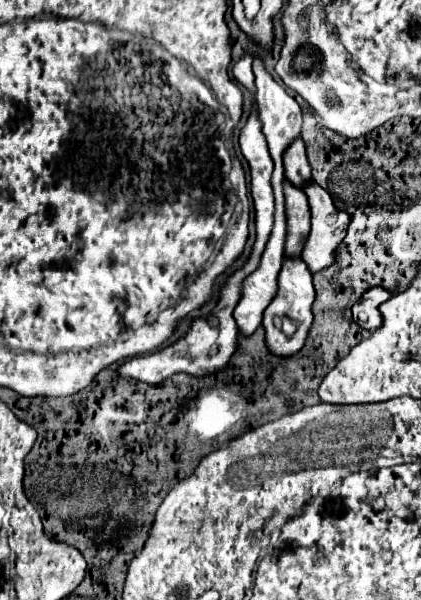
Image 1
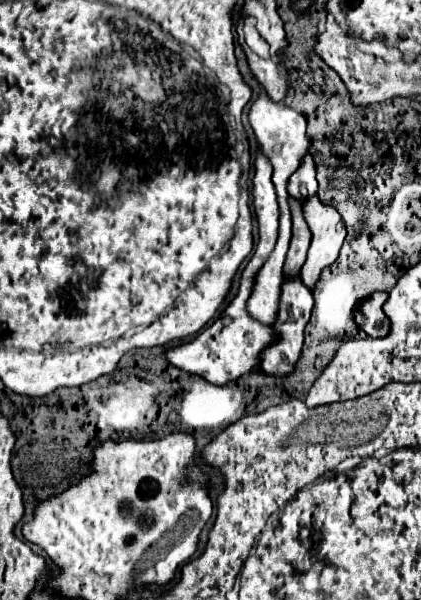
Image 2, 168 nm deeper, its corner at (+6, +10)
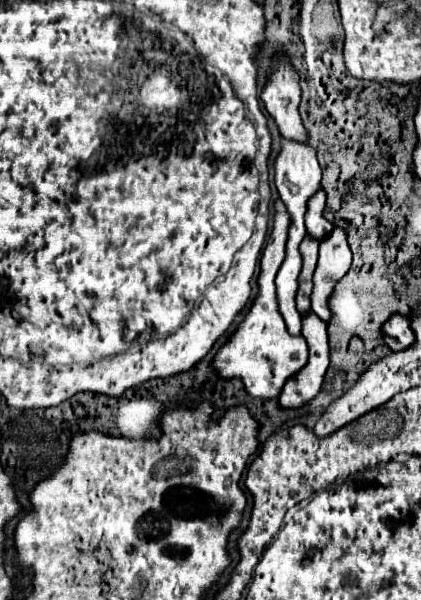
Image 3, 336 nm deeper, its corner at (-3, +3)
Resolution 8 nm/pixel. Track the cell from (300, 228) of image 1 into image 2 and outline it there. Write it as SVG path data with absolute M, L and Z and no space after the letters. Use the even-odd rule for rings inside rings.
M293 198L289 200L289 204L291 204L291 214L293 214L293 238L291 238L291 246L289 246L287 260L285 260L285 276L297 278L299 270L305 262L305 256L307 256L311 232L309 232L305 218L303 218L301 206L297 206L297 202L293 202Z

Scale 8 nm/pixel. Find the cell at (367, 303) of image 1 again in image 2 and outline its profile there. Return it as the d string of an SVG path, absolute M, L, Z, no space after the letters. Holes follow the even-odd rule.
M387 292L371 294L371 298L361 302L355 312L357 314L355 322L371 338L385 338L391 330L391 322L383 312L383 302L387 300L387 296L389 296Z

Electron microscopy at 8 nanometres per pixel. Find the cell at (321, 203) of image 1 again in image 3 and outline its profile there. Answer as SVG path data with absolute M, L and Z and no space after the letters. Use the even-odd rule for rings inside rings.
M334 227L330 231L330 237L324 237L320 243L320 257L314 271L314 289L310 295L312 311L322 319L330 319L328 309L328 297L334 289L334 285L348 273L352 261L352 253L348 247L348 233L340 227Z

